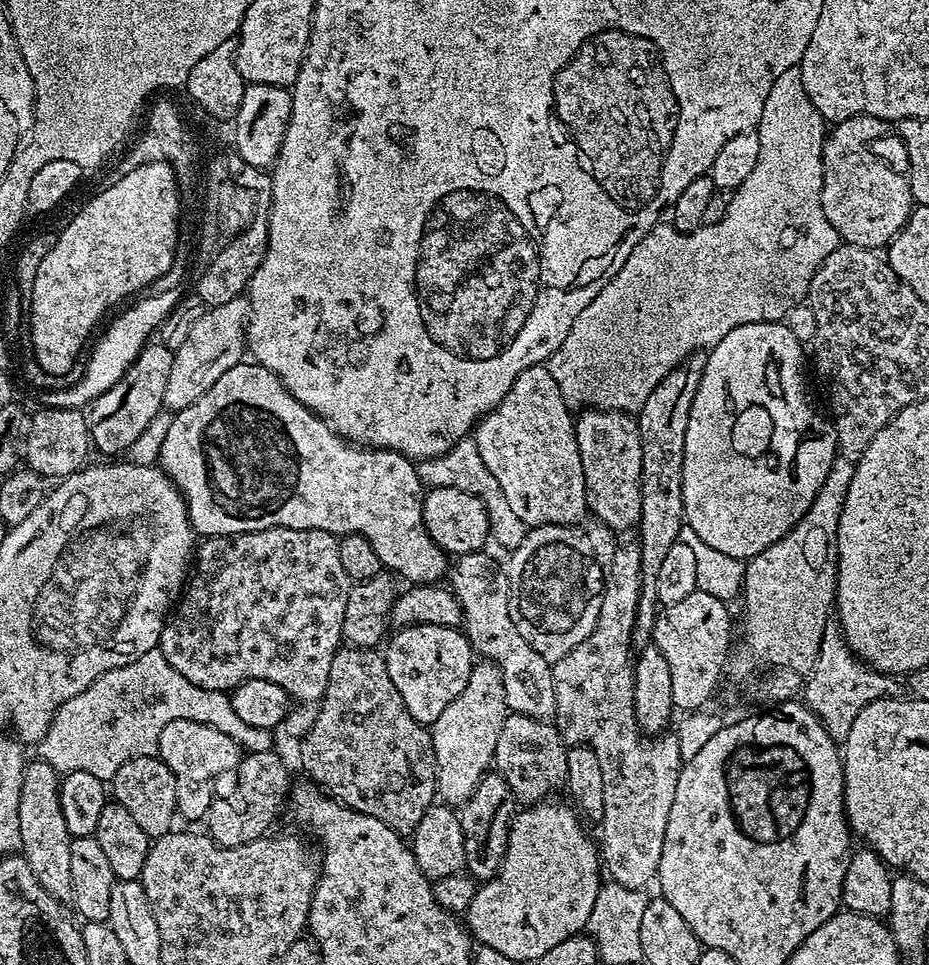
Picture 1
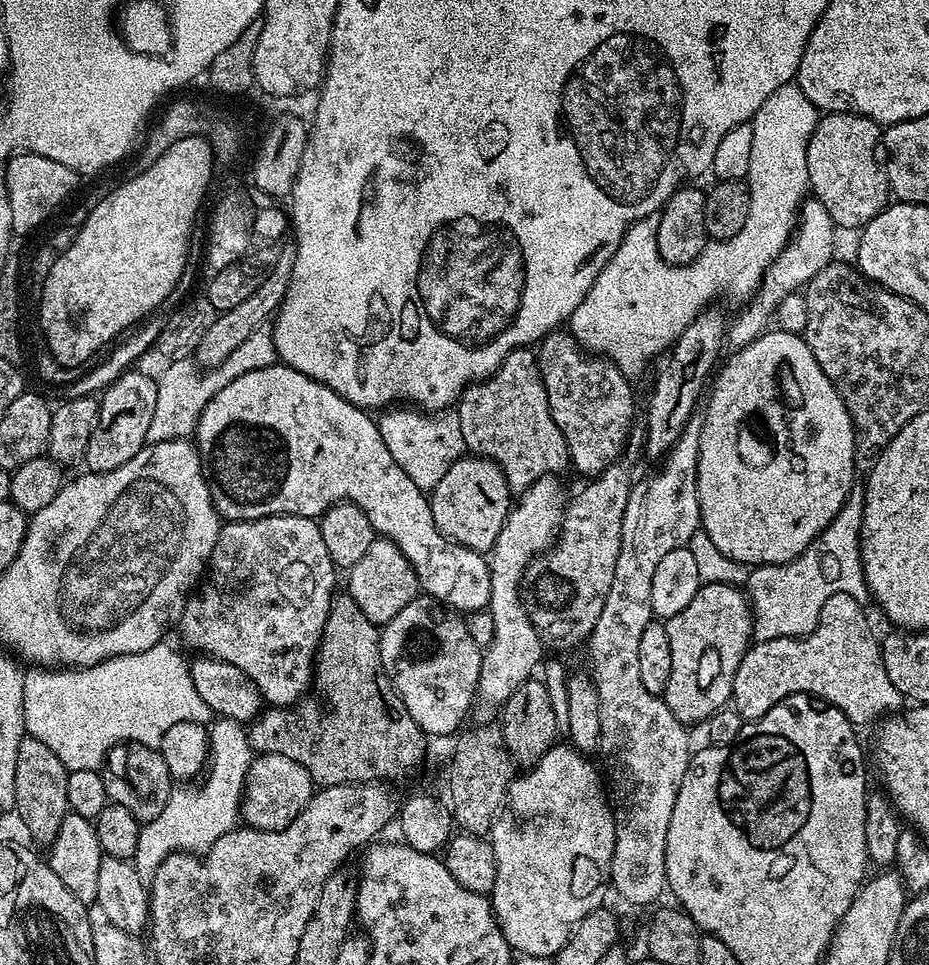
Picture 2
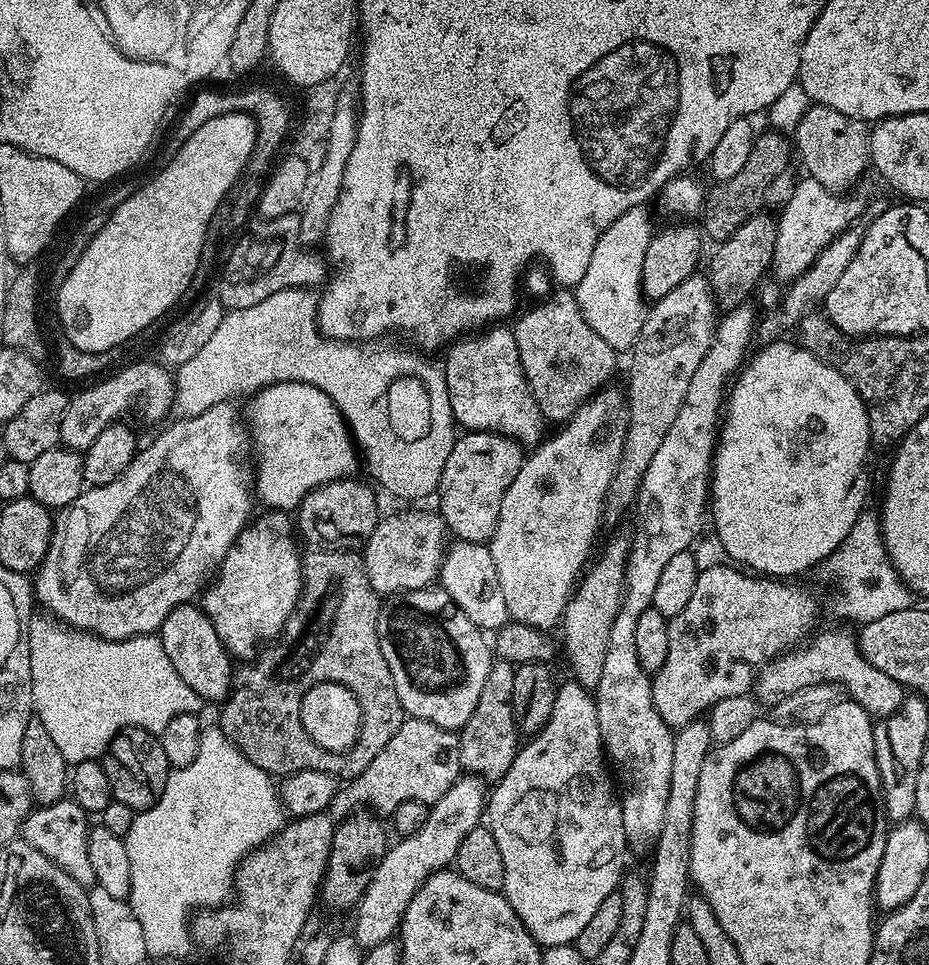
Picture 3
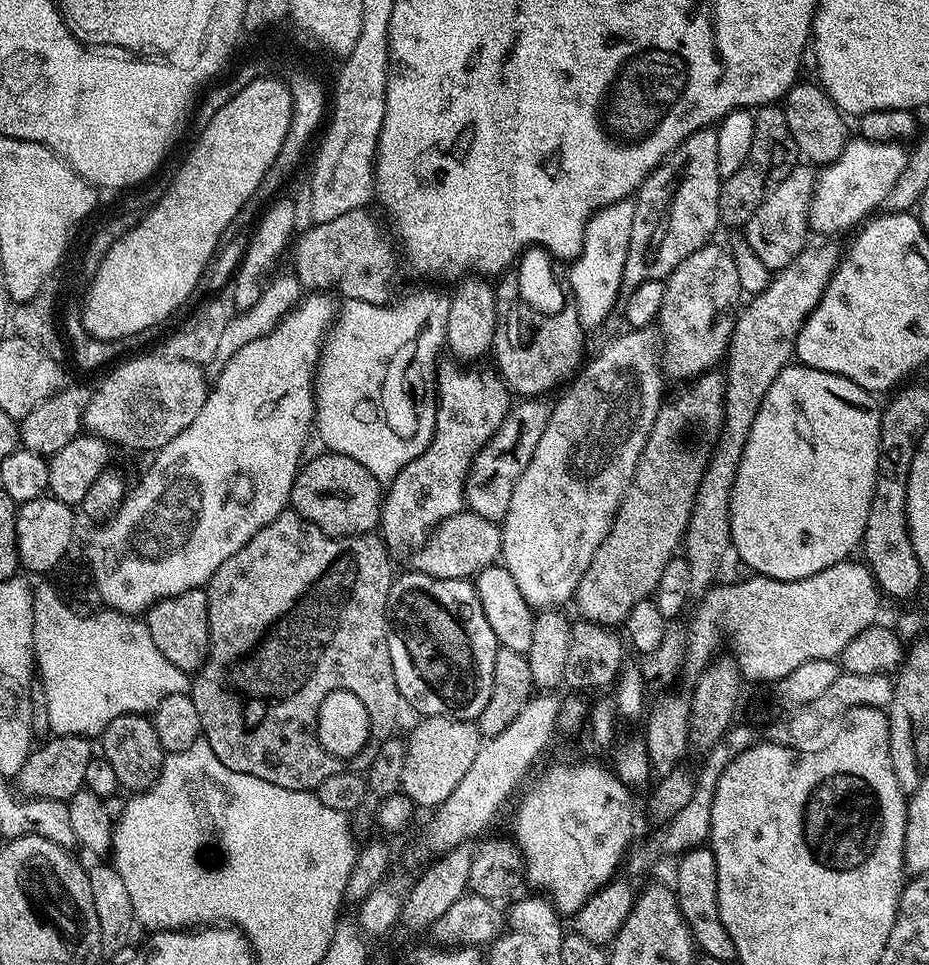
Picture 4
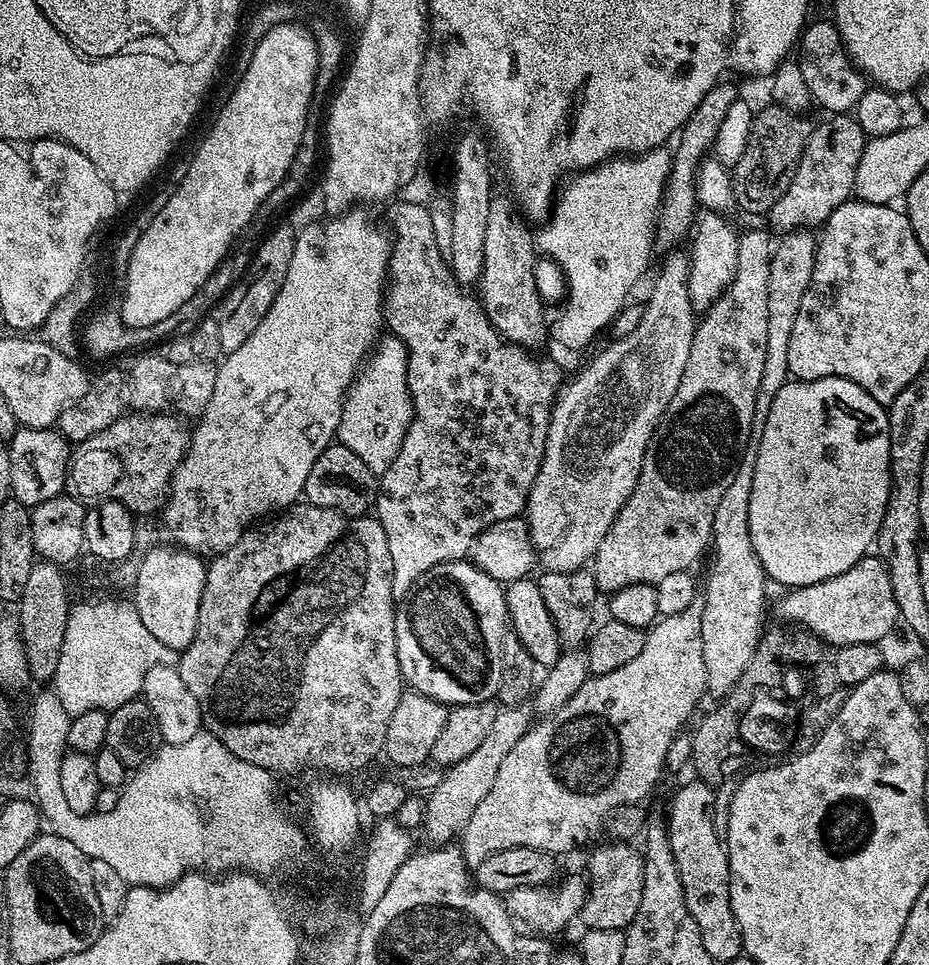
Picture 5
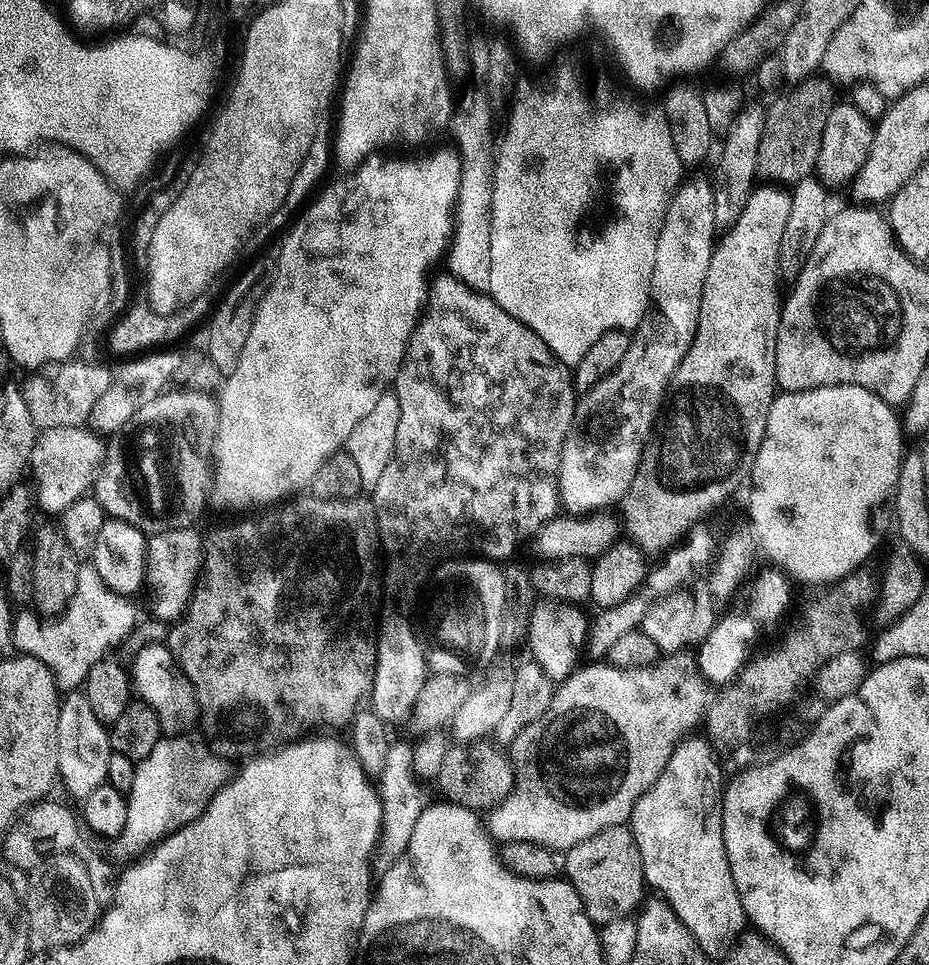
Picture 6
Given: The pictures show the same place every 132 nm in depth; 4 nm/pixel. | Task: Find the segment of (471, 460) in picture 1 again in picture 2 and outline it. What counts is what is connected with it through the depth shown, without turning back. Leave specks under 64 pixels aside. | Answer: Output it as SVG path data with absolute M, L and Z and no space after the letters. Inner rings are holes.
M396 406L381 416L384 417L379 417L378 423L382 442L386 442L386 450L394 454L394 462L414 478L414 486L430 490L442 482L442 474L446 474L446 470L465 455L460 417L455 411L440 410L433 414L412 406Z

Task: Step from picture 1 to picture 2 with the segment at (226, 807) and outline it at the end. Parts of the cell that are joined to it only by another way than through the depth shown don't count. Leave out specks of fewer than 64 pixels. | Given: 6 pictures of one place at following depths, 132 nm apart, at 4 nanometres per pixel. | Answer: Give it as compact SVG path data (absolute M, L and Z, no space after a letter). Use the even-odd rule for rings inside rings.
M261 752L252 761L244 783L244 798L240 802L240 814L243 823L258 830L282 830L302 814L310 802L314 785L306 766L298 766L282 754Z

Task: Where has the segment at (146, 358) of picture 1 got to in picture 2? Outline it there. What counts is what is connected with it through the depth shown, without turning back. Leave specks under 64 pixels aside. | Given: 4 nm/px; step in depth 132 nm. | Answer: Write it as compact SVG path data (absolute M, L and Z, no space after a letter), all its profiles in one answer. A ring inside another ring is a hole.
M129 370L123 372L110 387L105 388L99 397L100 413L86 446L84 464L89 472L109 472L126 466L138 450L148 443L150 421L154 419L154 402L158 402L156 380L144 372Z

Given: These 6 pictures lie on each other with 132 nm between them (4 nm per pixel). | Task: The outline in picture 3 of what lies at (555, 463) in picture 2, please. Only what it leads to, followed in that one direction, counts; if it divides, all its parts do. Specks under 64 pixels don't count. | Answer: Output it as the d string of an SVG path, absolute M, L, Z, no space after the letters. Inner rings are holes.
M489 326L475 334L469 334L453 343L447 349L448 357L442 360L446 386L450 394L452 417L461 429L470 432L497 432L499 436L509 436L525 449L532 450L545 439L546 419L534 394L527 384L519 357L518 342L513 329L508 326Z

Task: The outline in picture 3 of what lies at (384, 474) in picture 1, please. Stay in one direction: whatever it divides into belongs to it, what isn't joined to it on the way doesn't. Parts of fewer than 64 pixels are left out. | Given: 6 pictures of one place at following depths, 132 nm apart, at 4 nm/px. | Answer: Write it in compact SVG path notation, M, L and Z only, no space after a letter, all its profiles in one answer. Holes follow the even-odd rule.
M278 382L267 384L247 401L246 427L250 433L254 452L260 455L260 461L254 464L254 492L268 510L295 510L302 498L323 484L351 477L358 464L358 449L348 423L334 406L334 402L318 386L302 382ZM449 543L438 573L438 584L448 591L466 618L482 630L499 630L509 623L506 597L502 594L502 582L498 582L498 570L494 570L494 558L488 544Z

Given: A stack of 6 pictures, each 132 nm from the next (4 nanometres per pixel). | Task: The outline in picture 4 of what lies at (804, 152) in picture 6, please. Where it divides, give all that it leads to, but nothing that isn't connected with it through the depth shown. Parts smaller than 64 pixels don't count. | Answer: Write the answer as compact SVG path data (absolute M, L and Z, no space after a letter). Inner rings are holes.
M764 106L755 113L754 143L750 145L750 154L746 154L746 162L734 170L720 185L718 198L718 214L721 225L743 229L744 223L758 210L758 206L766 198L766 194L778 182L782 182L794 170L798 163L798 153L794 134L790 134L790 126L786 126L786 114L783 107Z

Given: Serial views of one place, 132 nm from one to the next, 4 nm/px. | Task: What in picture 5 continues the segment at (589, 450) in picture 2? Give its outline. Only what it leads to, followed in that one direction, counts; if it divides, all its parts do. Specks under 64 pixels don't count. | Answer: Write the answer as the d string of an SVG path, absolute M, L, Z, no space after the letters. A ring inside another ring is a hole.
M495 193L490 200L490 213L486 220L485 241L483 242L483 274L478 281L481 288L480 301L490 322L501 336L509 343L519 344L521 347L532 348L538 343L544 332L546 334L546 320L544 324L544 301L539 296L533 280L533 268L538 259L538 249L535 233L517 212L515 203L507 194Z

